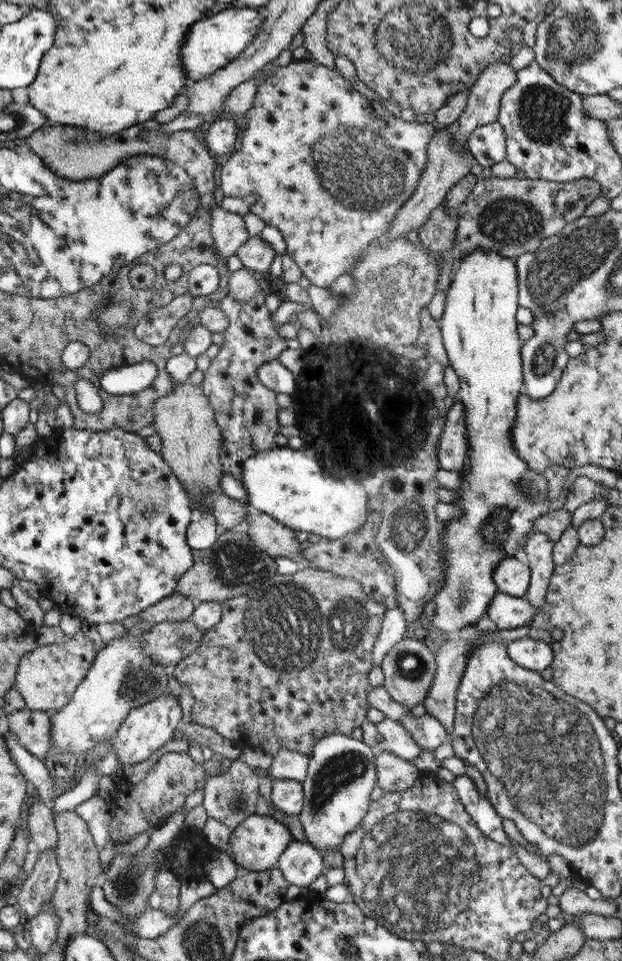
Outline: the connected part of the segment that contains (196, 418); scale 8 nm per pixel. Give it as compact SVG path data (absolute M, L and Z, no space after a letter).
M189 383L175 384L173 391L153 404L153 425L162 441L161 455L170 465L172 472L190 493L195 509L206 512L204 496L208 492L224 493L220 487L220 477L224 474L223 463L219 459L223 444L222 430L215 420L215 412L203 388Z

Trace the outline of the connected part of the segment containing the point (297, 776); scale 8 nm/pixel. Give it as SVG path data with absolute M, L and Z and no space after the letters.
M286 748L274 754L269 767L269 777L275 779L290 779L304 782L308 773L309 755L291 751Z

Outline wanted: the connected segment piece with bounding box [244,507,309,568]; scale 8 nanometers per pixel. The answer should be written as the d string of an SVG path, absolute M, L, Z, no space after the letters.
M251 507L244 520L249 525L248 536L262 552L274 558L286 557L300 564L302 568L308 568L309 563L302 554L301 542L296 540L295 531L292 528L276 521L266 512L260 512Z

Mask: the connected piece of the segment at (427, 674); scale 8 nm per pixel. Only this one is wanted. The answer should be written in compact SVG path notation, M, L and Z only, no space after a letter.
M403 638L398 645L394 645L390 649L389 654L383 658L380 664L385 678L382 686L396 702L411 710L426 699L430 684L432 684L432 680L435 680L436 662L432 658L432 652L426 646L426 641Z

